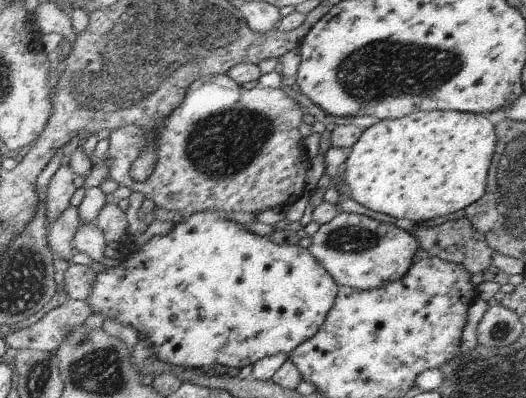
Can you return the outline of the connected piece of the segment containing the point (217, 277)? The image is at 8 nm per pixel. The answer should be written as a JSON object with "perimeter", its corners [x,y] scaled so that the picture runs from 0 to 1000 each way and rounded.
{"perimeter":[[[386,528],[352,540],[348,553],[335,560],[323,588],[293,590],[262,626],[241,628],[232,623],[238,646],[226,651],[230,663],[209,666],[192,683],[181,688],[171,744],[162,754],[169,764],[175,789],[190,789],[194,799],[217,799],[224,814],[247,819],[260,834],[274,834],[285,854],[289,879],[297,887],[300,905],[327,920],[350,920],[350,925],[384,925],[403,937],[403,925],[428,920],[471,930],[481,915],[502,897],[521,892],[549,892],[563,872],[589,854],[620,804],[620,791],[637,761],[644,721],[631,691],[608,663],[606,653],[584,626],[568,616],[548,611],[527,613],[513,601],[511,583],[485,570],[468,568],[433,553],[430,533],[418,528]]]}

